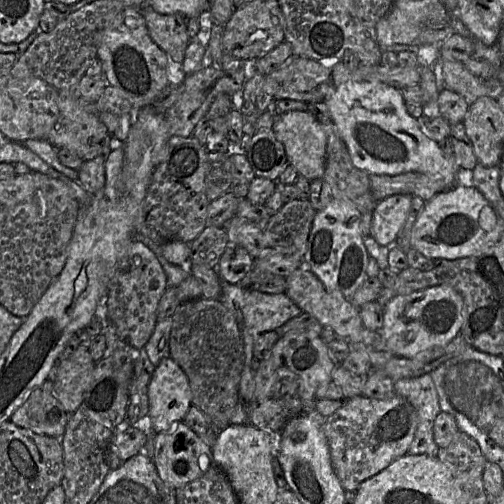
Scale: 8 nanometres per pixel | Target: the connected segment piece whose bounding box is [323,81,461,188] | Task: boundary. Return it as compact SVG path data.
M347 81L335 88L323 102L356 168L369 175L395 176L418 172L441 179L445 188L455 185L456 174L461 168L458 168L453 157L446 157L440 145L428 137L419 120L407 113L401 90L381 82Z

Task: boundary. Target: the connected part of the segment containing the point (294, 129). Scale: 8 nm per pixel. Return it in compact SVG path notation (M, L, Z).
M308 111L275 114L272 126L276 138L284 145L288 162L309 181L323 178L326 166L327 136L322 125Z

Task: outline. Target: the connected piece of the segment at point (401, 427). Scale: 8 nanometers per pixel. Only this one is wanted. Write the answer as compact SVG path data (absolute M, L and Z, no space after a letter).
M397 394L387 399L372 399L362 395L347 399L324 423L333 469L342 488L356 492L363 481L407 454L417 424L415 408Z

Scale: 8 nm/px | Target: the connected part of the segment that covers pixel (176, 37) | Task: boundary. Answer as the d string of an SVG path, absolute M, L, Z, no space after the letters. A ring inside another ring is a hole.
M149 4L142 13L151 39L167 54L167 58L181 63L191 38L187 31L187 20L180 13L160 14Z

